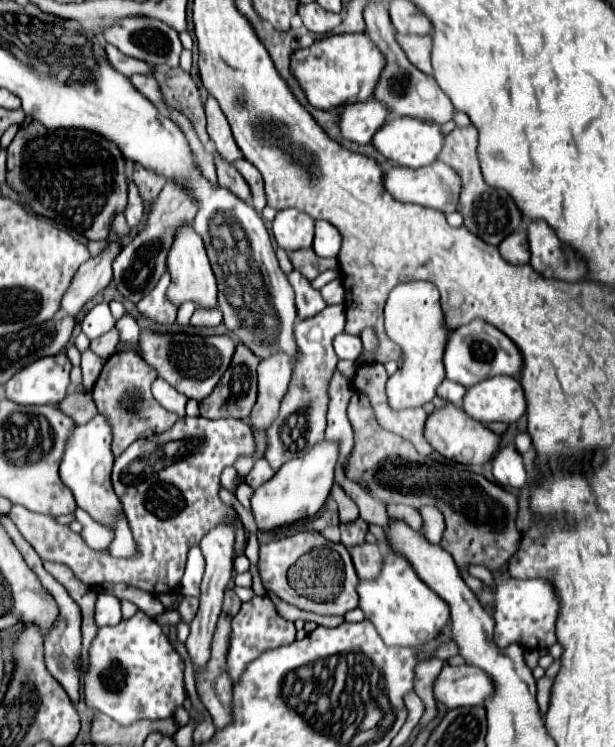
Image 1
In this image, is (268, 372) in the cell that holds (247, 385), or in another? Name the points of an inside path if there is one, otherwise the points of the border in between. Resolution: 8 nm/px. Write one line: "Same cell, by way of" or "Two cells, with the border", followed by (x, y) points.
Two cells, with the border (249, 421), (251, 411), (253, 410), (253, 407), (255, 406), (258, 397), (257, 367), (259, 366), (261, 359)

